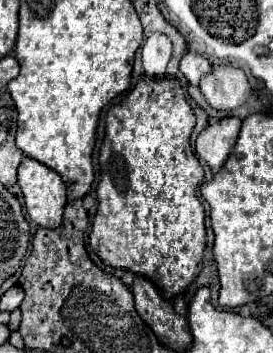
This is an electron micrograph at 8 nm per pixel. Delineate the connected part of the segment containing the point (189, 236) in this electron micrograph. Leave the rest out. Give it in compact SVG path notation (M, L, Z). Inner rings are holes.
M145 75L119 105L109 109L105 121L107 135L99 153L99 207L93 219L89 245L105 265L143 275L165 295L165 299L171 299L183 293L197 279L203 267L203 249L207 241L205 209L197 199L197 187L203 183L203 169L189 143L195 127L193 109L177 79L155 79Z

